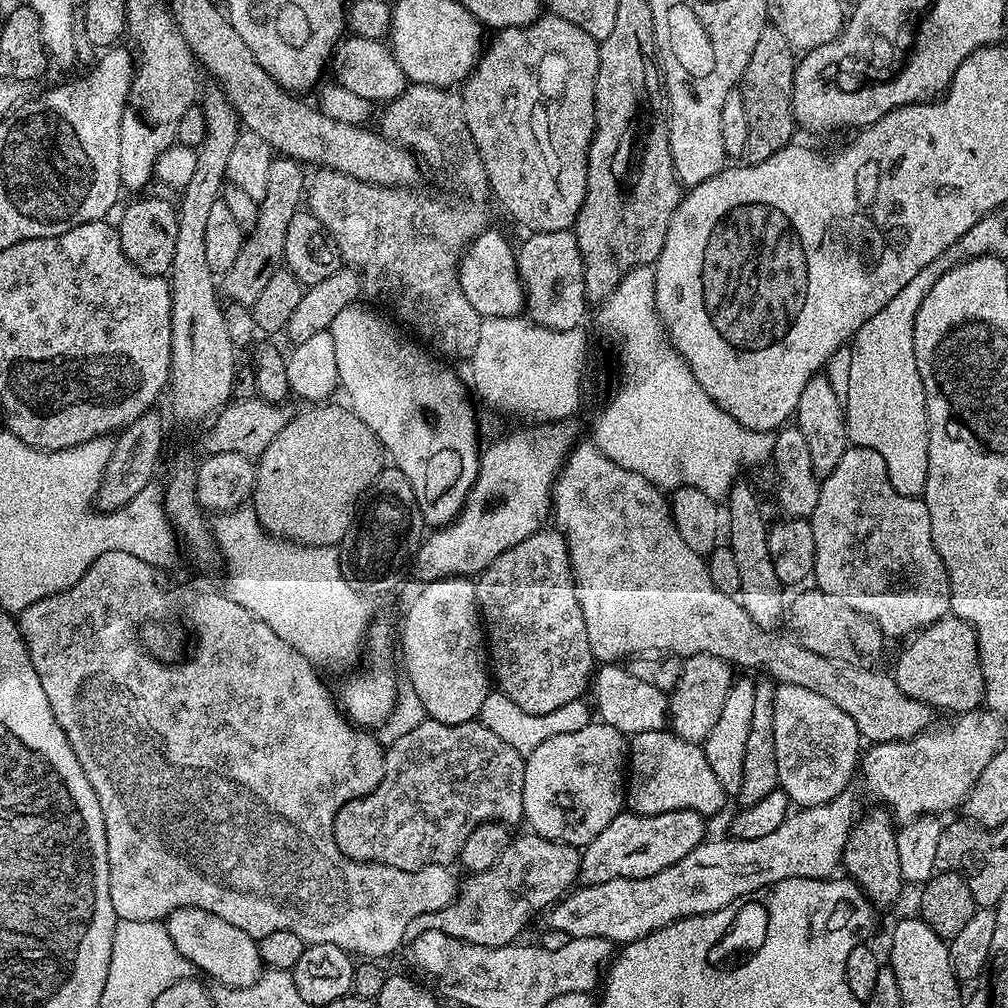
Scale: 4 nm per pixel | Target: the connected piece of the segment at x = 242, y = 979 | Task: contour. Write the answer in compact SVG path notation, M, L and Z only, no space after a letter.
M179 908L166 918L170 942L178 946L178 954L191 962L193 969L205 972L212 980L228 988L243 990L254 984L262 971L260 946L246 930L230 926L218 914L210 914L201 908Z

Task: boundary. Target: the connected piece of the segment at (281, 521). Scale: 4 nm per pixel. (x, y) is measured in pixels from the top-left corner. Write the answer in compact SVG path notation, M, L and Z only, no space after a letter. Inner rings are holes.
M332 403L309 407L312 408L309 412L300 412L297 416L295 413L278 438L274 438L274 442L270 442L258 458L250 504L260 519L260 525L273 538L322 548L339 545L356 517L365 490L386 466L386 453L374 430L370 430L370 426L366 426L366 422L362 422L362 418L355 416L347 407L339 408Z

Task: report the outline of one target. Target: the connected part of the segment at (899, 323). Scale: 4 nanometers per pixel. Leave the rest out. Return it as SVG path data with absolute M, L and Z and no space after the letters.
M940 260L922 266L874 318L866 321L850 341L850 390L846 397L848 439L855 447L878 450L886 462L894 490L919 497L928 473L928 415L926 394L914 358L914 318L930 286L946 270Z

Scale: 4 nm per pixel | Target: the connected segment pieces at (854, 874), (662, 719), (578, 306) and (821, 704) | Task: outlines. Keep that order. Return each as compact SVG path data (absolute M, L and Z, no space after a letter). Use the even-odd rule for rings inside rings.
M891 811L868 812L857 819L852 826L852 835L848 837L844 847L842 868L847 879L853 880L873 905L892 904L900 896L902 889L902 866L898 866L897 829L892 828L894 817ZM865 815L865 816L864 816Z
M604 662L595 669L590 681L590 697L599 723L614 726L625 736L631 738L643 732L661 731L669 723L669 693L663 692L647 682L642 682L616 662Z
M575 231L534 232L527 238L516 252L516 273L524 285L527 319L552 331L581 327L585 323L584 311L590 304L586 299L584 263Z
M782 684L774 698L774 751L778 757L780 788L800 808L828 804L849 791L848 784L858 772L862 739L849 714L834 706L822 694L802 686Z

